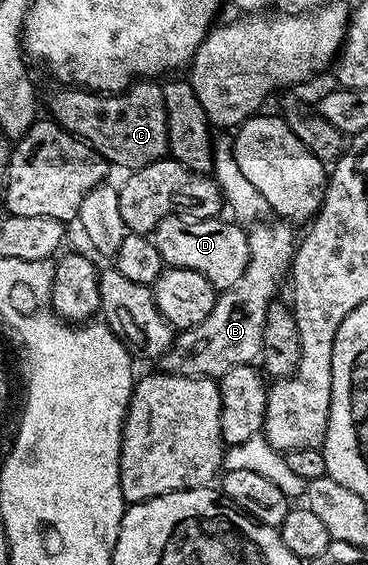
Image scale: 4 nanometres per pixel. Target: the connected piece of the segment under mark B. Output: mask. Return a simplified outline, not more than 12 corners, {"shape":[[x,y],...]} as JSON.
{"shape":[[285,221],[248,228],[249,260],[159,360],[220,377],[261,354],[263,321],[295,250]]}

